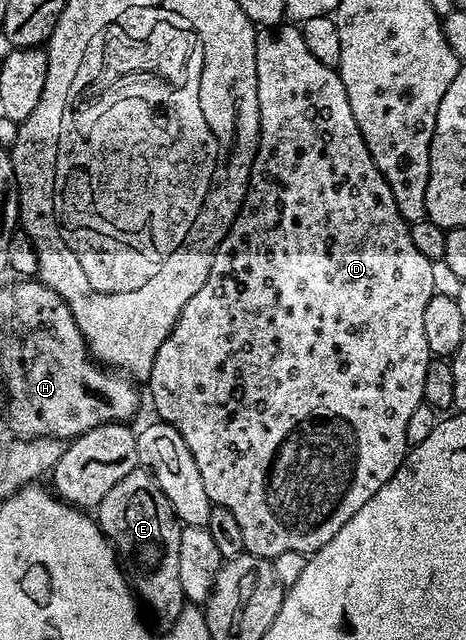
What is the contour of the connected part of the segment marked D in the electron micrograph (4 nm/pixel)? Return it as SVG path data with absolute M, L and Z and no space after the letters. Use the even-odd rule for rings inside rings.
M291 22L274 24L272 28L260 27L255 33L255 53L257 54L257 106L259 107L259 149L255 151L255 161L251 167L251 177L247 183L247 193L243 199L243 204L239 212L235 215L235 220L231 224L231 229L225 234L223 241L217 246L217 250L211 258L209 266L209 278L205 278L205 286L185 302L185 310L177 318L171 333L161 342L161 348L157 350L157 356L153 358L149 385L151 384L151 400L155 403L155 412L160 421L165 424L171 424L185 438L185 446L189 446L189 454L193 454L193 462L197 462L197 470L201 474L201 482L205 486L205 494L209 494L212 505L216 508L229 510L233 518L237 518L237 526L241 526L241 538L243 539L244 549L250 555L262 556L264 558L274 558L277 554L285 554L285 550L297 550L304 554L316 552L325 542L389 482L389 478L401 466L403 457L409 451L407 443L407 427L409 426L409 417L417 406L424 403L423 391L425 390L425 370L429 362L433 359L429 350L429 342L425 342L425 306L429 304L429 298L436 295L435 288L435 268L436 265L425 254L420 254L413 247L413 238L408 221L404 220L401 210L397 210L397 202L393 202L393 190L389 190L389 182L377 170L369 150L365 146L365 138L361 138L361 130L357 126L357 118L353 118L353 110L349 106L349 98L345 94L345 86L341 82L336 69L325 66L309 54L309 46L305 46L302 27L296 26Z

